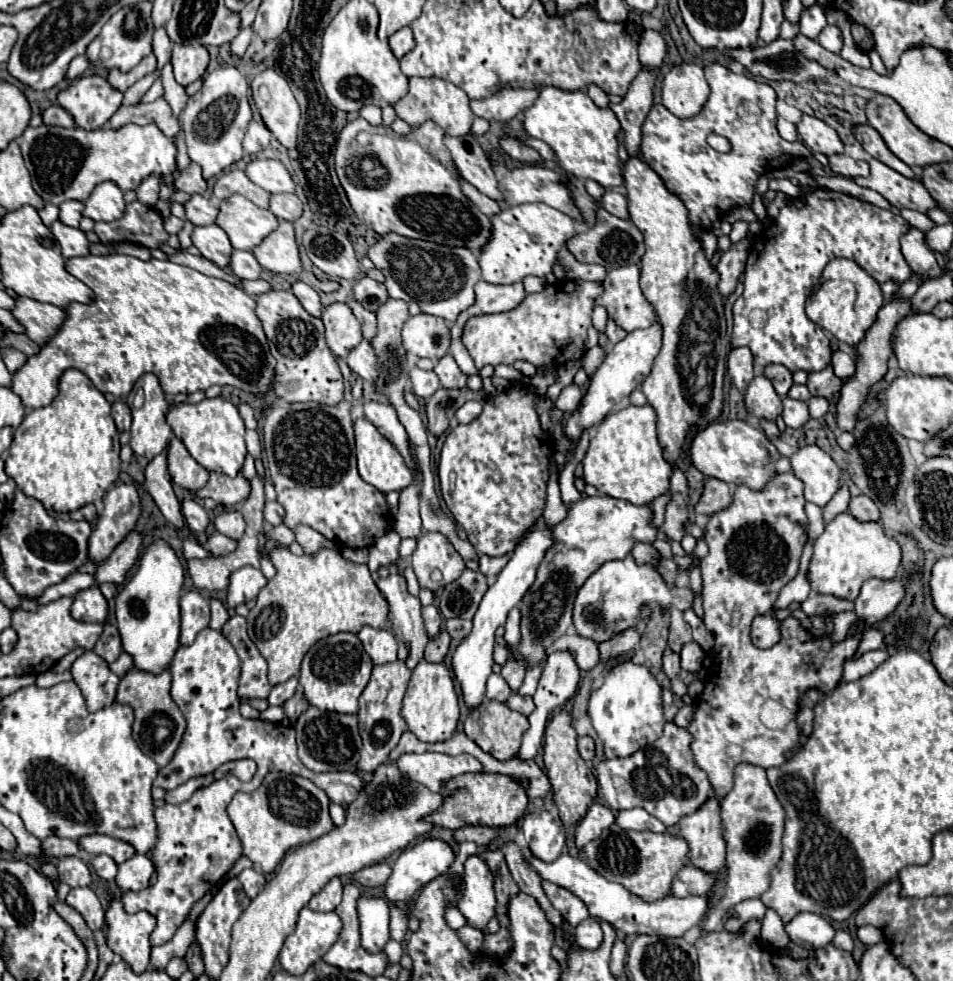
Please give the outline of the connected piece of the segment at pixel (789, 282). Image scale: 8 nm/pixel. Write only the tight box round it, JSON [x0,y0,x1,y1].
[732,189,912,373]

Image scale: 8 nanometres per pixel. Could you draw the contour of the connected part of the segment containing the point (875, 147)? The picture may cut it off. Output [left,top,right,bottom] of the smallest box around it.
[854,123,914,177]

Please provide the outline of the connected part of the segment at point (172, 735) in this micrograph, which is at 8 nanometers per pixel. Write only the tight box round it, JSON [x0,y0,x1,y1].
[116,669,186,767]

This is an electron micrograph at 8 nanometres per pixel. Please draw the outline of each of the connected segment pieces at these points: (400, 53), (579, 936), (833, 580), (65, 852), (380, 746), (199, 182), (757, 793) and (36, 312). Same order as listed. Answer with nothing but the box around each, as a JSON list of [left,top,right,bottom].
[[388,27,414,59],[574,919,602,949],[808,513,902,601],[42,837,80,859],[356,661,410,773],[174,163,206,195],[716,763,784,915],[10,297,66,345]]

